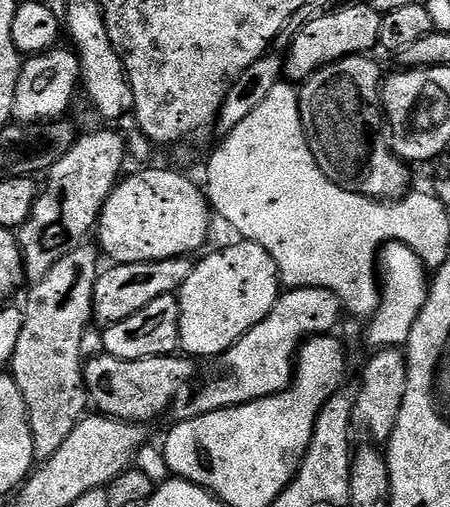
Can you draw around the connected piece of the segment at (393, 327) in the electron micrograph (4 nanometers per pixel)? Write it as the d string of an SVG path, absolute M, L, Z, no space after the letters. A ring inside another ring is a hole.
M390 240L378 249L378 258L376 261L376 272L380 277L380 299L378 301L378 310L373 316L369 317L368 324L370 329L367 330L366 336L370 340L386 340L382 342L405 342L410 338L410 326L414 319L424 310L426 298L428 295L428 269L422 260L414 253L411 248L404 246L404 242Z

